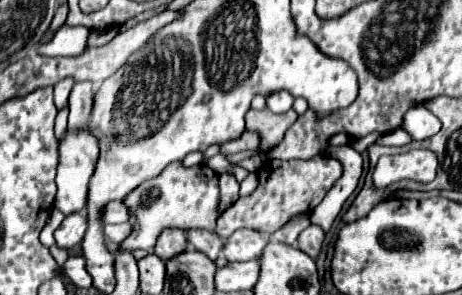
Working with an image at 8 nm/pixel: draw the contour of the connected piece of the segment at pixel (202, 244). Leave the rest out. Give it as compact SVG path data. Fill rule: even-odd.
M188 230L186 236L190 240L190 248L206 254L212 260L216 260L220 256L224 240L218 234L210 232L210 230Z

